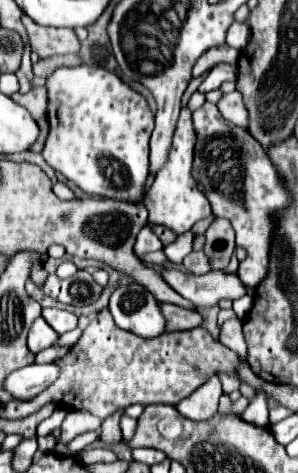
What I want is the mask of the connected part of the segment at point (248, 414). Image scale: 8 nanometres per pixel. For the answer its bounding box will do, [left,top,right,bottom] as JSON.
[242,394,268,426]

